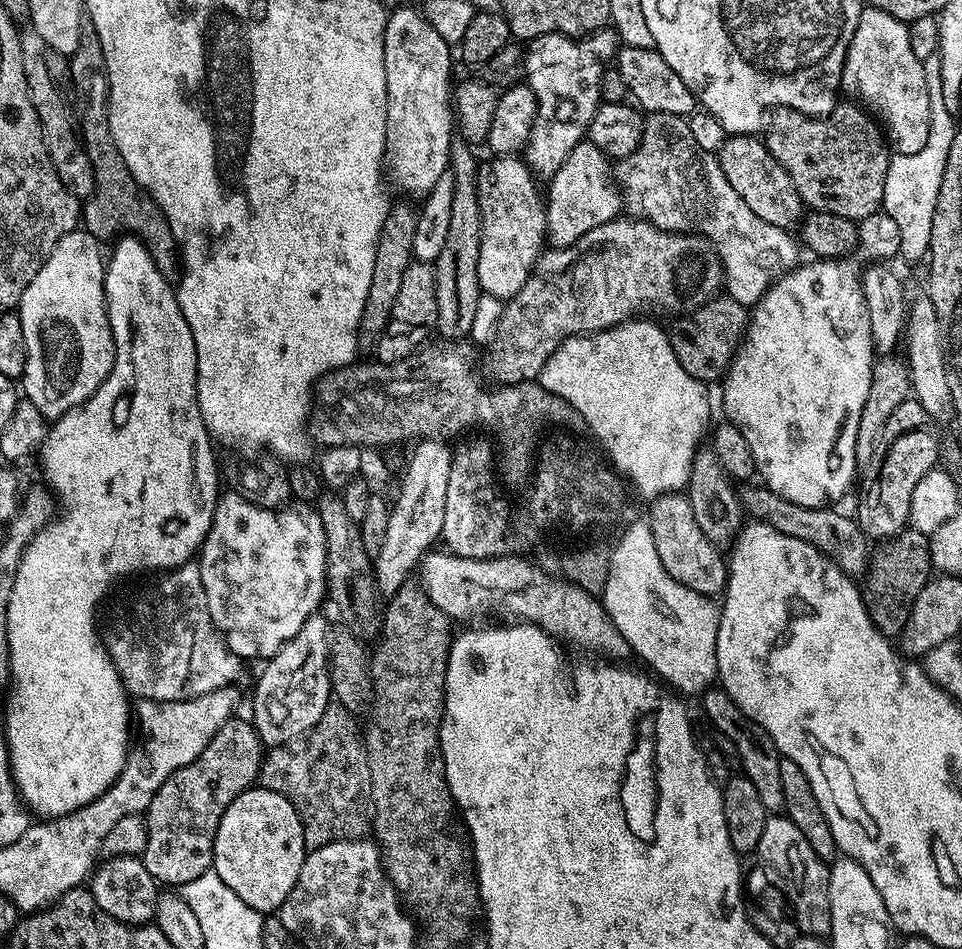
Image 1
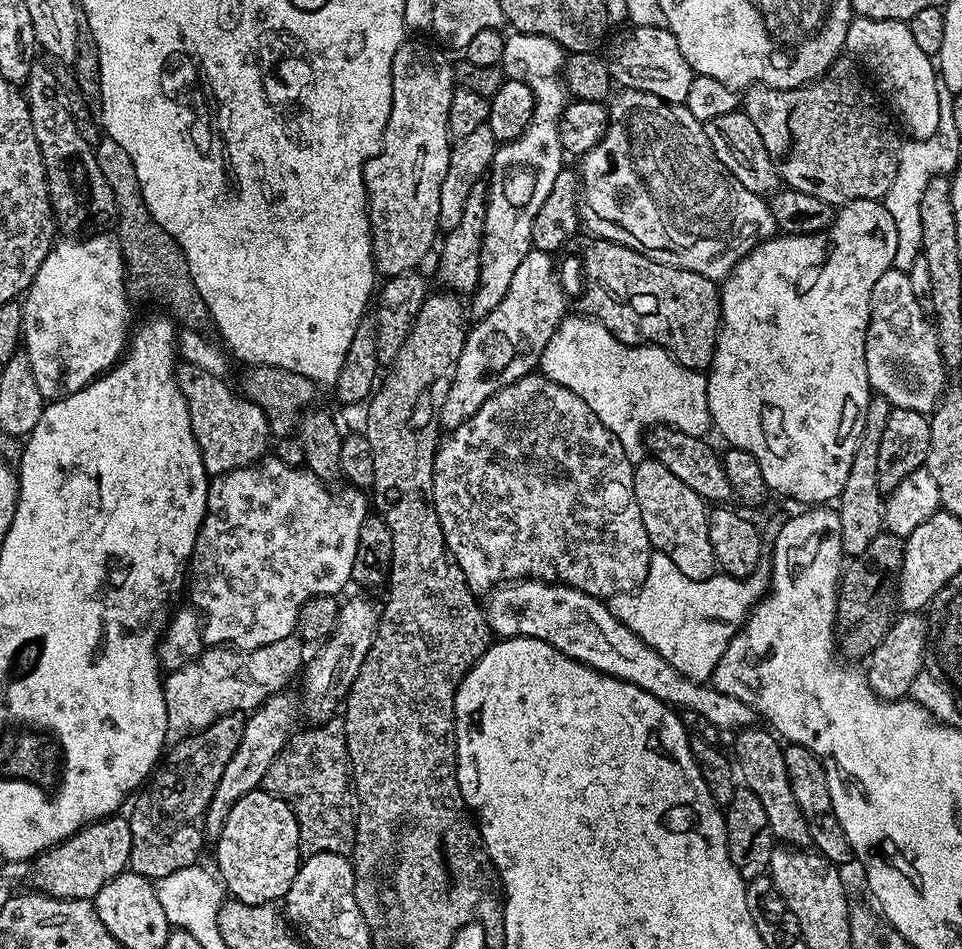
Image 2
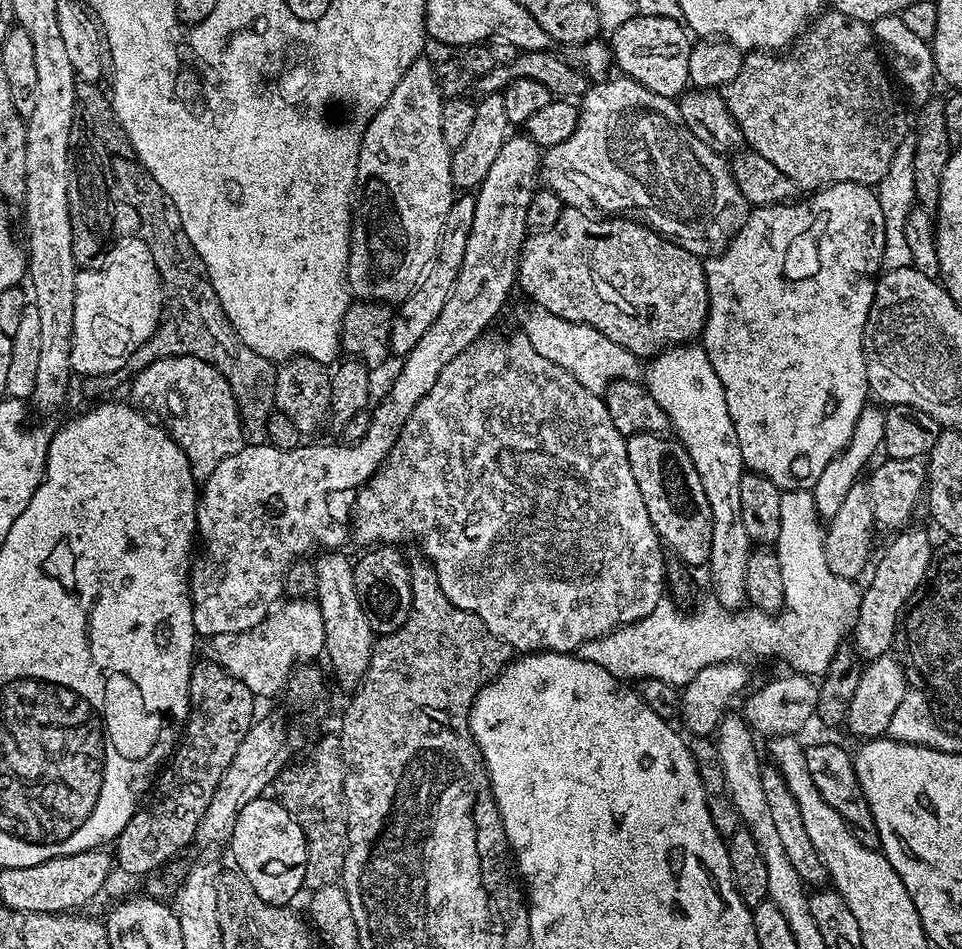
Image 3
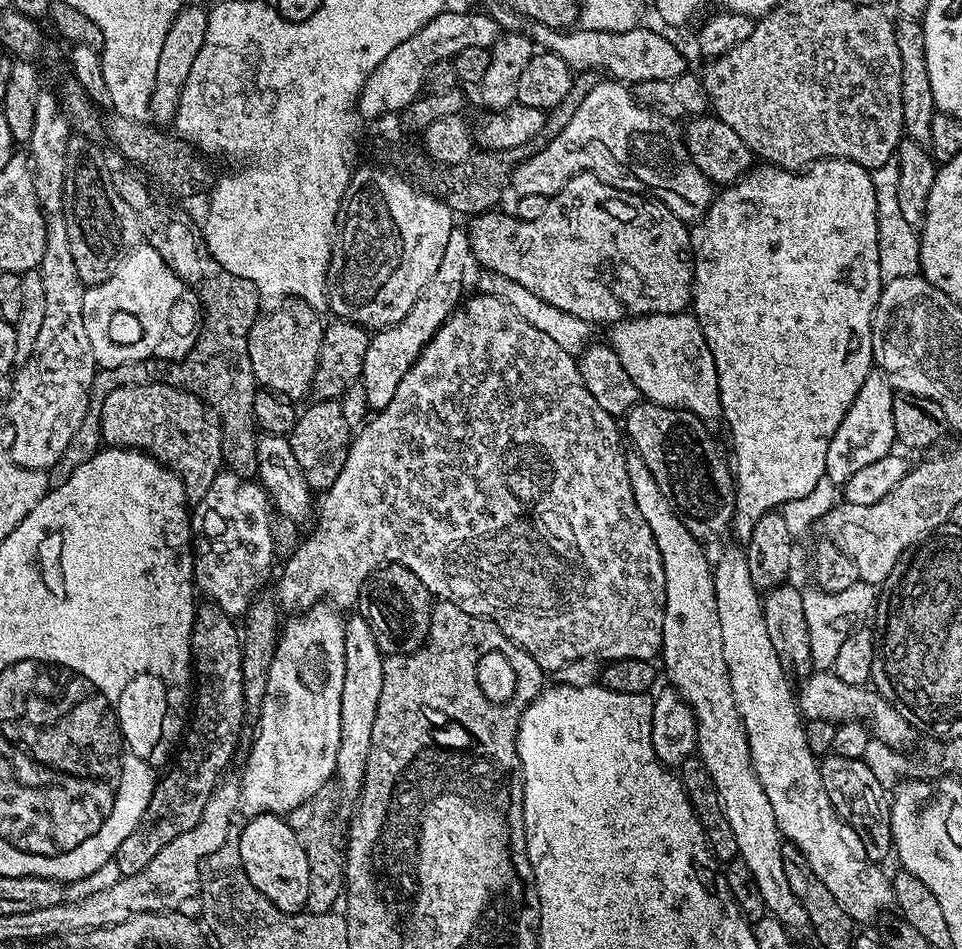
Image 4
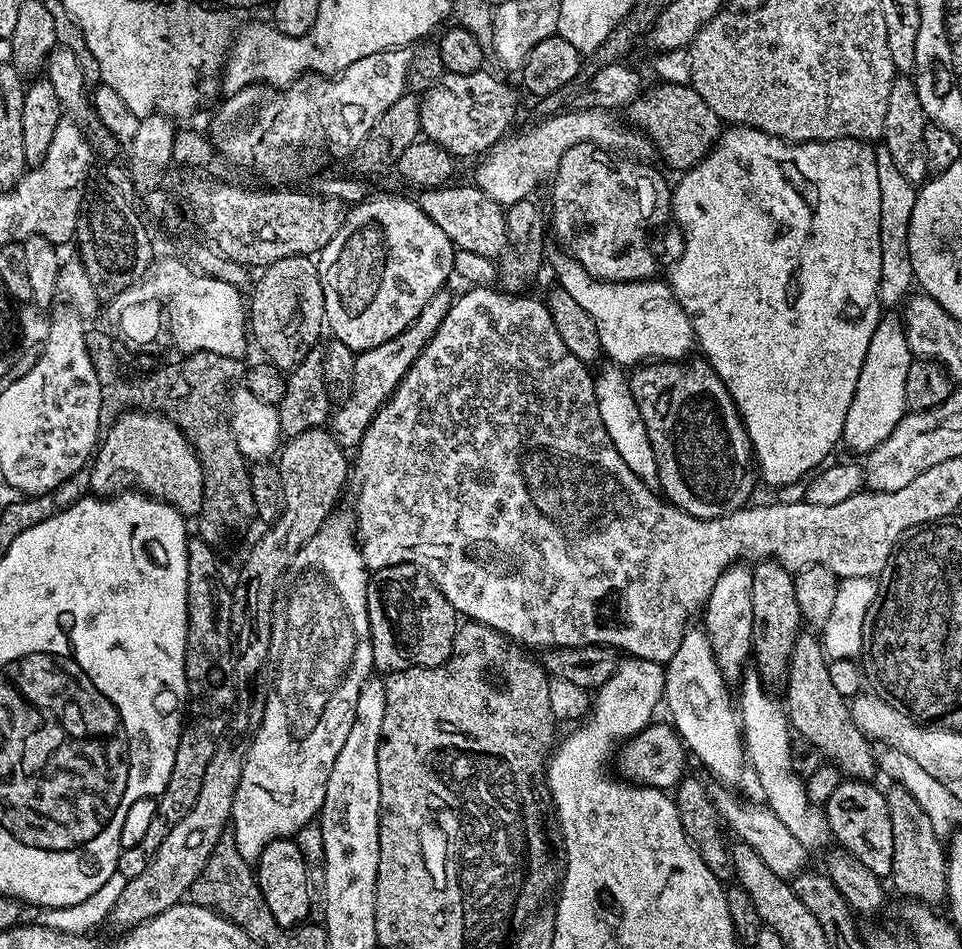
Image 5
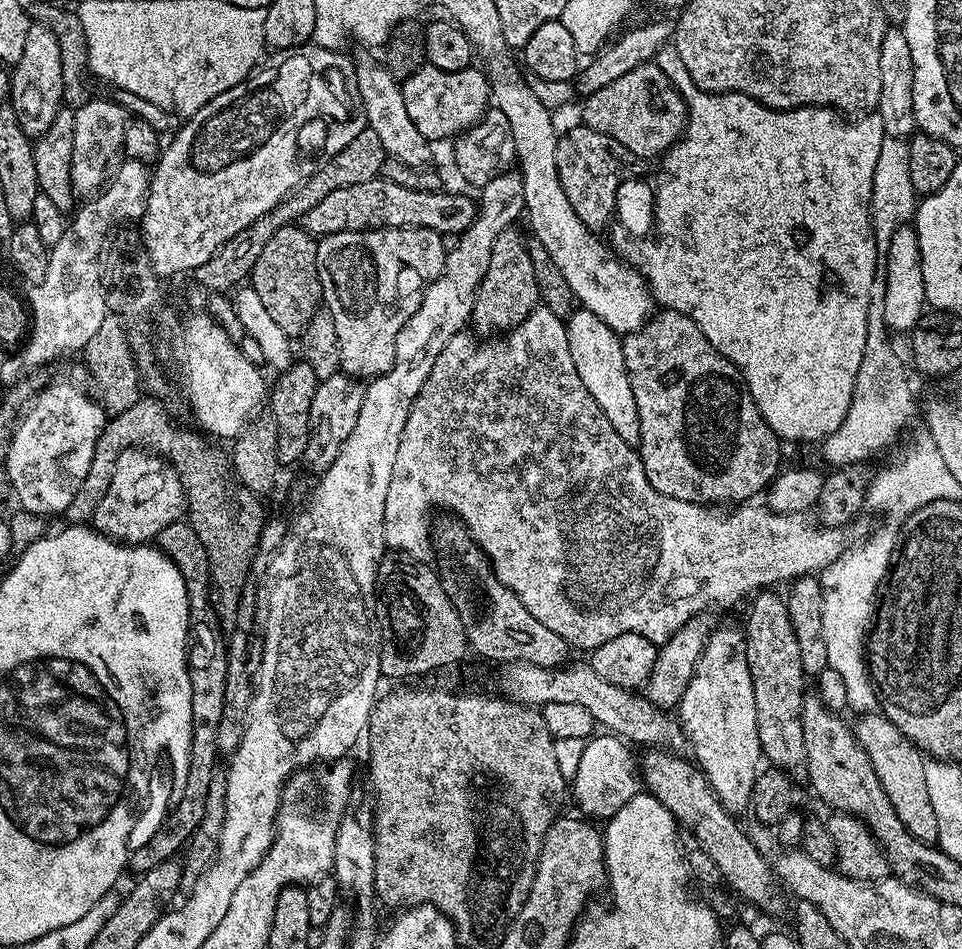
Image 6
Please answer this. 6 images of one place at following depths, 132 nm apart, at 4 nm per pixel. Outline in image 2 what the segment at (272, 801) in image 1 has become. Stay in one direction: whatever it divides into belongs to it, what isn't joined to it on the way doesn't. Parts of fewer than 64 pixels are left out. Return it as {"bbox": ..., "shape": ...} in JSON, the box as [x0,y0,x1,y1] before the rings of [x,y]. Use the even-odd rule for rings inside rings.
{"bbox":[222,790,302,901],"shape":[[[257,790],[252,793],[242,806],[238,806],[238,812],[234,814],[225,832],[224,854],[222,857],[223,871],[228,871],[228,880],[233,889],[241,892],[248,900],[274,900],[283,901],[288,891],[294,886],[294,882],[300,877],[302,871],[302,841],[300,839],[300,827],[285,800],[279,800],[267,790]]]}

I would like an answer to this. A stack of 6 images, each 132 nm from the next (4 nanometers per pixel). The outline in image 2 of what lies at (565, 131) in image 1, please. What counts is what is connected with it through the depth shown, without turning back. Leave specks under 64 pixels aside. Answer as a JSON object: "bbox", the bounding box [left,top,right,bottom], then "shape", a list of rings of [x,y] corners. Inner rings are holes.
{"bbox":[458,30,562,333],"shape":[[[523,30],[517,31],[517,36],[508,36],[502,46],[502,58],[499,67],[505,77],[530,82],[538,94],[538,114],[534,118],[534,126],[526,130],[526,134],[513,136],[505,139],[498,150],[498,158],[494,158],[492,175],[488,177],[482,191],[484,194],[484,213],[482,214],[482,230],[480,238],[476,242],[476,261],[472,264],[472,284],[468,287],[468,294],[464,297],[460,308],[460,320],[458,322],[465,328],[465,333],[476,332],[490,318],[498,312],[502,302],[510,296],[510,290],[514,288],[514,274],[518,274],[522,262],[526,262],[528,257],[533,255],[534,249],[534,214],[540,200],[550,190],[550,186],[561,175],[560,159],[562,153],[560,148],[554,143],[553,125],[558,116],[558,106],[556,108],[556,82],[558,86],[558,64],[556,68],[557,49],[553,48],[547,40],[532,35],[531,32]]]}

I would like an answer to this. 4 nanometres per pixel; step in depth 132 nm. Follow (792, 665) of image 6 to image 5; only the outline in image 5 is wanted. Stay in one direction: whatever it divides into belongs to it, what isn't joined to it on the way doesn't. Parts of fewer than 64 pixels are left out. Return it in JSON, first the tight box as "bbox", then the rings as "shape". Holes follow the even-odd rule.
{"bbox":[750,558,802,686],"shape":[[[774,558],[761,560],[752,568],[750,602],[754,602],[754,626],[751,655],[754,657],[755,671],[760,673],[760,679],[768,686],[783,685],[787,681],[794,642],[802,631],[798,597],[794,595],[795,581],[795,575]]]}

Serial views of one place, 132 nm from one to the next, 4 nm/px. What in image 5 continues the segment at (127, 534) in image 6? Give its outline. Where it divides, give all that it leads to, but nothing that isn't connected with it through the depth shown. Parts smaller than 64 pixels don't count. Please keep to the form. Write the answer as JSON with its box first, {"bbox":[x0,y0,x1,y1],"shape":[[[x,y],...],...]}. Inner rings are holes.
{"bbox":[88,410,206,518],"shape":[[[125,410],[116,421],[107,425],[102,439],[90,461],[88,483],[95,495],[110,497],[121,492],[135,490],[145,496],[155,496],[174,506],[186,518],[199,517],[202,510],[202,498],[206,493],[202,466],[192,449],[192,443],[184,437],[184,432],[173,420],[159,412],[145,410]]]}

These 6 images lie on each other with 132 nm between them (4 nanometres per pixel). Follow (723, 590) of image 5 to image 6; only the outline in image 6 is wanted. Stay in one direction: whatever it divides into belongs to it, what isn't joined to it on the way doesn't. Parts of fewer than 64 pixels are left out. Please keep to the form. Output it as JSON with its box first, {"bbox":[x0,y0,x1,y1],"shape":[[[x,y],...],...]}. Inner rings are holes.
{"bbox":[678,624,762,814],"shape":[[[724,624],[711,629],[696,672],[679,702],[678,719],[716,797],[733,814],[740,814],[743,808],[745,811],[752,802],[754,778],[762,768],[762,753],[758,742],[758,714],[754,710],[754,682],[746,662],[743,627]]]}

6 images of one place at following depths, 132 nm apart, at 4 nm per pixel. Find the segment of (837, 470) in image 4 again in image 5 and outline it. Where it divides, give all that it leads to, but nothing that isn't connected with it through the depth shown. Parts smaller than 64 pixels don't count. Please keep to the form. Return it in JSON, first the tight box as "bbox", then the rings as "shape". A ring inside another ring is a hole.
{"bbox":[843,315,913,454],"shape":[[[881,315],[874,338],[870,338],[870,346],[866,350],[866,362],[862,362],[862,374],[858,374],[858,386],[850,402],[850,410],[846,410],[843,447],[861,454],[873,452],[892,433],[894,426],[898,426],[898,422],[909,411],[906,374],[913,359],[904,333],[903,319],[899,315]]]}

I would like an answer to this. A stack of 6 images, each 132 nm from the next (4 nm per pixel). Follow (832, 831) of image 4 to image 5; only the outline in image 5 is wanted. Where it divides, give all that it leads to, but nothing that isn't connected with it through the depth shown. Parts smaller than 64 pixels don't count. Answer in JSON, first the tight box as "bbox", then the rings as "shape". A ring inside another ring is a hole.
{"bbox":[738,671,829,850],"shape":[[[745,671],[739,685],[738,719],[742,729],[742,739],[747,763],[756,771],[756,780],[764,791],[766,806],[798,838],[798,842],[809,850],[819,844],[829,843],[828,817],[817,805],[810,802],[804,780],[792,765],[792,745],[794,732],[788,722],[788,713],[781,701],[771,696],[760,673]],[[768,691],[768,692],[767,692]],[[768,799],[768,800],[767,800]]]}

